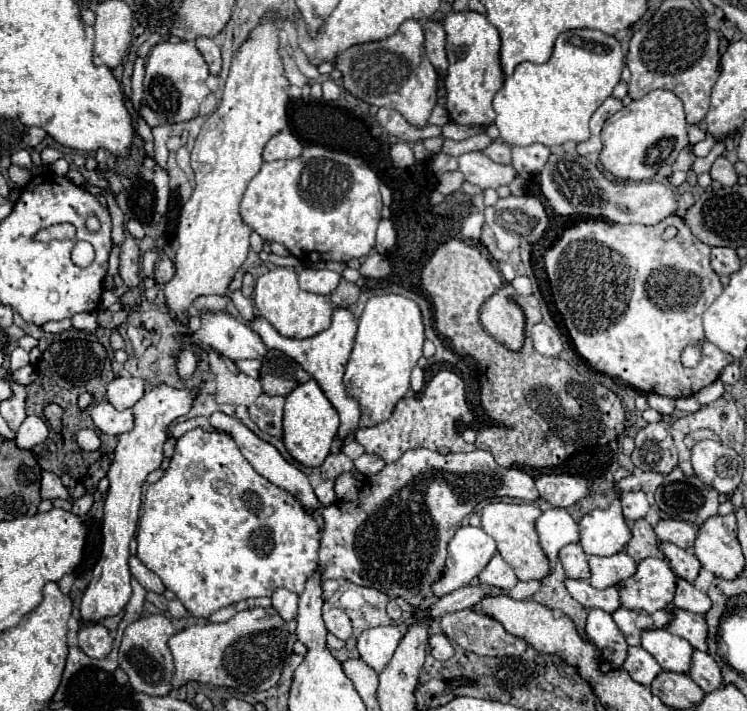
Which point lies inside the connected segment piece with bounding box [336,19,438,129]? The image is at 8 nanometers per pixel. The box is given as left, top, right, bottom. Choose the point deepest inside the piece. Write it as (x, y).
(368, 70)

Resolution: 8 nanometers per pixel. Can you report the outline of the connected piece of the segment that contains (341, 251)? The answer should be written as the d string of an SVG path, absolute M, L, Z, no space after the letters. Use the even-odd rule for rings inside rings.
M320 145L304 149L302 157L264 163L258 175L248 183L242 199L242 219L266 241L282 243L294 257L310 261L350 261L366 257L374 249L376 227L380 221L381 180L362 159L348 153L334 153Z

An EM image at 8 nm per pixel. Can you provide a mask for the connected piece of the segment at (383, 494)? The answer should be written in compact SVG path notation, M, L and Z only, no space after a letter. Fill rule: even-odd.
M408 449L398 461L366 477L356 501L336 501L322 509L326 529L318 551L318 573L322 581L348 579L398 595L414 609L426 609L438 601L430 597L430 585L442 573L450 537L480 501L492 497L536 501L538 489L528 473L500 467L492 453L482 449L446 455L432 449Z

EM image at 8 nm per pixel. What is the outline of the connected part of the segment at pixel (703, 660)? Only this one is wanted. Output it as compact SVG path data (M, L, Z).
M694 649L694 653L692 653L692 663L690 663L688 677L706 693L710 693L714 689L720 689L724 685L718 663L708 653L698 651L698 649Z

